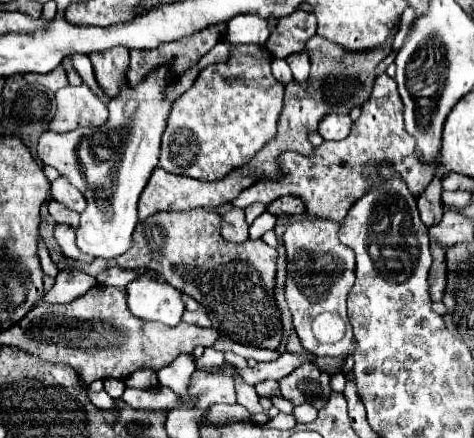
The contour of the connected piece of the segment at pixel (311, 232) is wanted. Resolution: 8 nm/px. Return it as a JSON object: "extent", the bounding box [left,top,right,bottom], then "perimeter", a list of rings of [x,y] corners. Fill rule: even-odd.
{"extent":[284,219,356,357],"perimeter":[[[304,219],[292,223],[284,233],[284,247],[288,255],[286,301],[302,347],[318,357],[352,355],[356,341],[350,325],[346,325],[346,335],[332,345],[320,343],[312,333],[312,321],[322,311],[336,311],[340,317],[346,317],[346,299],[354,285],[354,251],[338,241],[338,223],[330,219]]]}

